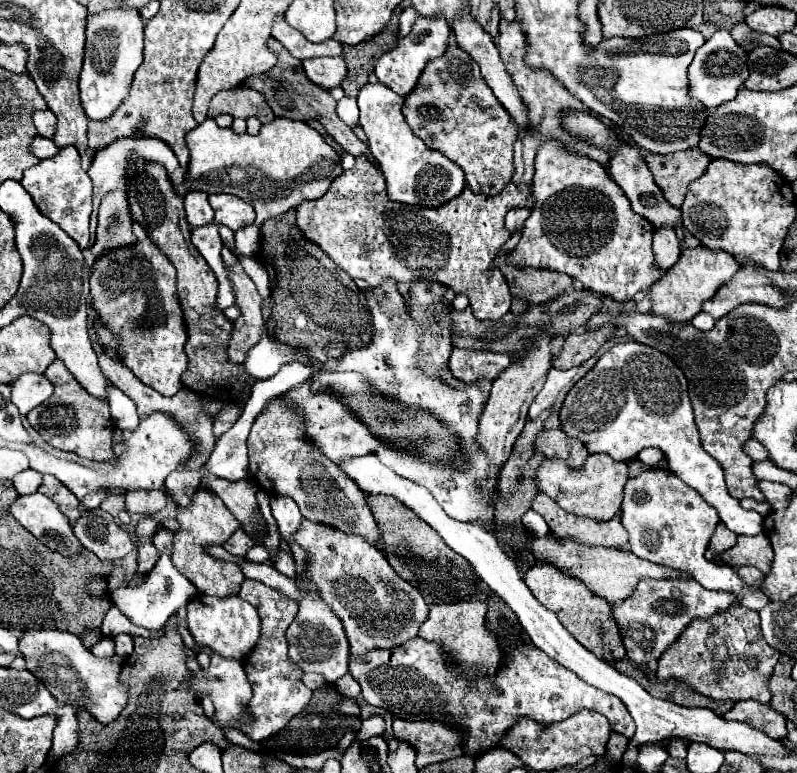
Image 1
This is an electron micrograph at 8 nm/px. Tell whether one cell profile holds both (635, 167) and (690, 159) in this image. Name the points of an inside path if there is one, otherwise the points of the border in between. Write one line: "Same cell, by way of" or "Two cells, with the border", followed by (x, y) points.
Two cells, with the border (645, 156), (645, 162), (653, 175), (655, 184), (663, 192), (665, 200), (675, 205), (675, 208), (680, 208)

